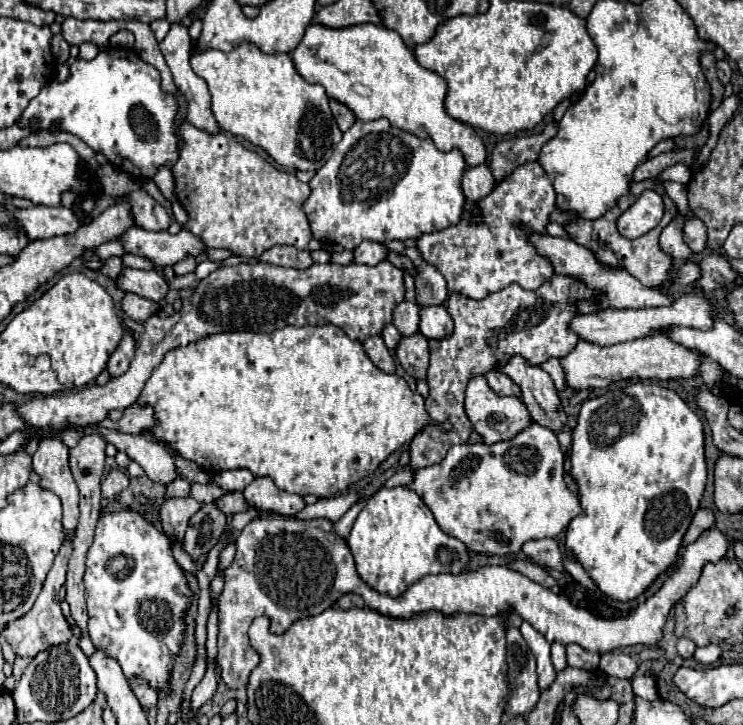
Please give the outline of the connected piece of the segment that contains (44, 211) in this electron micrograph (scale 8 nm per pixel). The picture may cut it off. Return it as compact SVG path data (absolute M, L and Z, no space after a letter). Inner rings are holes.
M7 205L7 209L21 221L29 239L47 239L55 235L69 235L79 229L79 219L71 209L65 207L33 207L17 209Z

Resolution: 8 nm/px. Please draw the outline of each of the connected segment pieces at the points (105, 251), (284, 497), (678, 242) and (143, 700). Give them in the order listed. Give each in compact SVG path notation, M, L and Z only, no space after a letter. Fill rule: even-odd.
M109 241L109 243L103 243L101 247L97 247L97 255L103 257L103 259L109 259L111 255L123 255L123 245L119 241Z
M257 477L249 487L245 487L243 497L251 507L275 511L281 515L293 515L305 507L301 495L291 495L287 491L277 489L269 477Z
M677 213L675 219L659 235L659 247L675 261L685 261L693 255L683 241L683 225L685 225L685 219L681 213Z
M133 677L133 679L129 679L129 683L131 683L131 689L133 689L133 693L137 695L139 703L141 703L145 709L155 709L155 707L157 707L157 693L155 693L143 679Z

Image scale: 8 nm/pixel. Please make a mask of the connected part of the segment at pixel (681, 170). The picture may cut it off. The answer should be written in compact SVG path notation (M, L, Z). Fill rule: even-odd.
M677 163L677 165L669 167L669 169L665 169L665 171L661 173L661 179L663 179L663 181L675 181L675 183L687 185L689 179L691 179L691 169L685 167L685 165L681 165L681 163Z

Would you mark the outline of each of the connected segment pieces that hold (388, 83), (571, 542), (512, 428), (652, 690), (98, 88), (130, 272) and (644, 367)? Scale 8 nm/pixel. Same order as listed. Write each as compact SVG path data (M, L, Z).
M309 23L301 43L291 51L291 59L305 81L323 85L327 95L345 103L359 121L385 117L393 127L419 137L431 137L439 151L451 151L457 147L469 167L485 163L483 141L469 125L445 113L445 79L421 67L397 31L373 23L343 29Z
M629 383L623 389L609 391L601 397L587 399L581 405L581 413L577 417L577 427L573 431L573 451L571 451L571 475L579 487L579 503L583 509L583 515L575 517L567 531L565 531L565 547L567 551L581 563L581 567L587 571L587 575L595 581L599 591L615 601L631 601L637 599L639 595L645 593L645 589L663 573L667 571L679 555L683 535L699 509L703 491L705 491L705 481L707 481L707 465L705 465L705 453L703 453L703 423L697 413L693 413L687 403L673 391L663 389L659 385L651 383Z
M473 377L467 385L465 393L465 413L473 425L473 431L477 431L487 445L499 443L499 441L509 441L517 433L521 433L525 427L529 427L531 417L527 407L519 397L501 397L491 387L487 385L485 377Z
M639 675L639 677L633 679L633 693L635 693L637 697L645 699L645 701L649 701L649 699L657 699L657 697L659 697L655 679L651 679L651 677L643 677L643 675Z
M109 47L99 51L99 55L91 61L77 59L71 65L71 77L65 83L49 83L41 89L41 93L29 103L23 111L19 125L29 125L33 117L39 117L41 123L35 131L47 131L53 121L61 121L61 131L69 131L83 139L91 149L103 153L117 169L141 179L151 179L161 165L173 167L179 155L179 139L175 129L177 117L177 99L171 93L161 89L159 71L145 63L133 49L117 49Z
M125 267L117 283L123 291L137 293L139 297L145 297L151 301L161 301L169 291L165 277L159 275L157 271L139 271L139 269Z
M655 333L655 337L645 337L645 339L633 339L629 343L617 343L617 345L611 345L611 347L599 347L599 345L593 345L593 343L587 343L587 341L577 341L575 349L567 355L567 357L561 357L561 367L565 371L565 383L567 387L575 389L575 391L581 391L581 389L605 389L609 387L609 383L615 383L615 381L623 381L623 379L671 379L671 377L695 377L697 375L697 369L699 369L699 363L701 363L701 353L699 351L691 351L679 343L673 343L669 337L665 337L663 333Z

